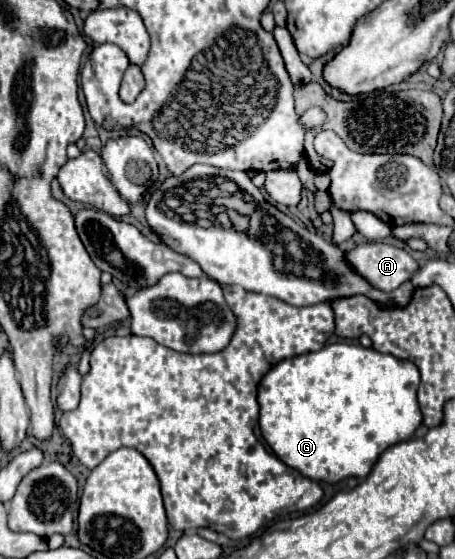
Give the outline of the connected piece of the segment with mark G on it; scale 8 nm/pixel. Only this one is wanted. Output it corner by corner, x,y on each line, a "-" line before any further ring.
329,344
317,352
281,360
263,376
259,384
261,434
287,466
307,478
339,482
349,476
367,476
385,448
409,440
421,426
417,386
419,370
409,360
399,360
359,344

